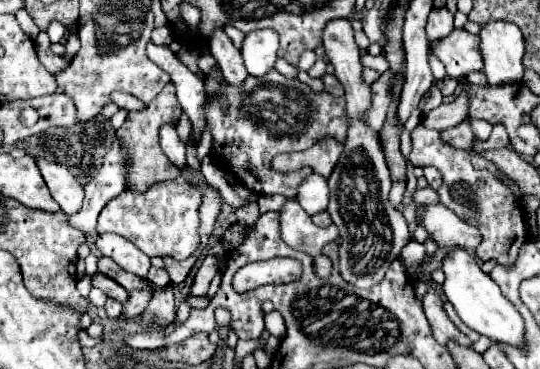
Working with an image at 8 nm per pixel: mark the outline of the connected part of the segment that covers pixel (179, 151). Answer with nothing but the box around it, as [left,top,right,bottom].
[159,124,187,168]

